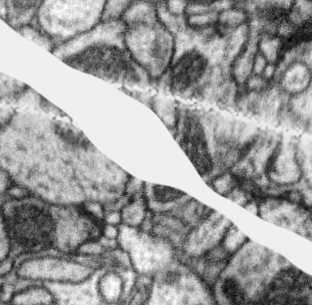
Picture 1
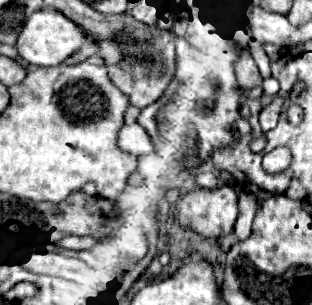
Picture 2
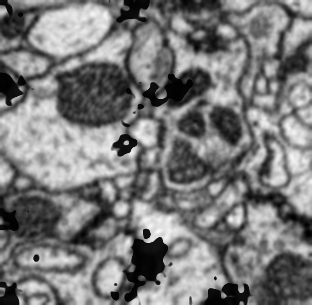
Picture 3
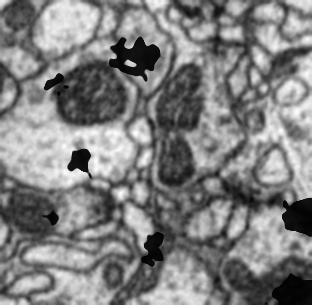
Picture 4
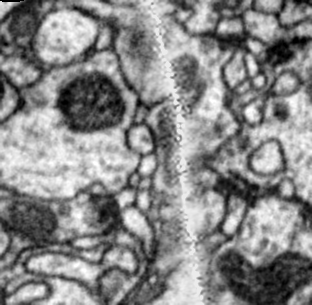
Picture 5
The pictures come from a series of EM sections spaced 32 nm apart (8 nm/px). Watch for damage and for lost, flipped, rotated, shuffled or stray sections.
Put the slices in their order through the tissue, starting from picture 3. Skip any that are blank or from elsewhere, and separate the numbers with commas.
3, 1, 4, 5, 2

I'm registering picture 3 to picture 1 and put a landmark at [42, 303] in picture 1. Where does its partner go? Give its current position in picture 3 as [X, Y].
[39, 293]

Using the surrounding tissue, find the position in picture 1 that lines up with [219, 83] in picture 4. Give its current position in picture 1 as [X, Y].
[222, 69]

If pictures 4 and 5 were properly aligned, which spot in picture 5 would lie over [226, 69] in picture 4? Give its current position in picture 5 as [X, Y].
[223, 60]

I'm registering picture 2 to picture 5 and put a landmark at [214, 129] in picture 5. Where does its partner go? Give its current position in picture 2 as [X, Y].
[231, 131]

